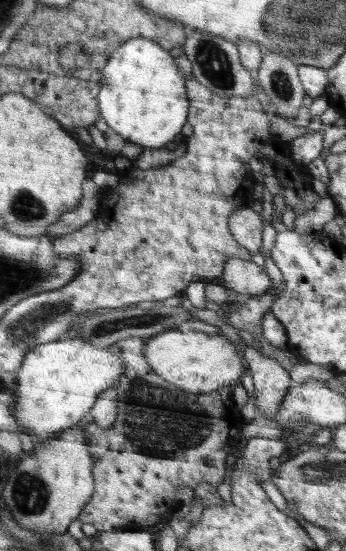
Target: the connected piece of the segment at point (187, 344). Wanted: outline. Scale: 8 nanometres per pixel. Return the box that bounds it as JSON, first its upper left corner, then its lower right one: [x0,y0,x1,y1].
[145,329,247,394]

